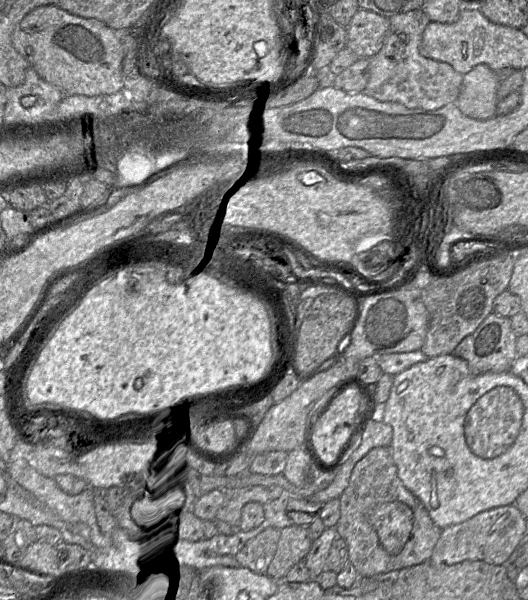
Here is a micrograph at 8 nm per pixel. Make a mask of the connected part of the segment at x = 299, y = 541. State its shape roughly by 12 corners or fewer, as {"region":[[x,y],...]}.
{"region":[[307,527],[281,529],[264,575],[282,579],[308,554]]}

